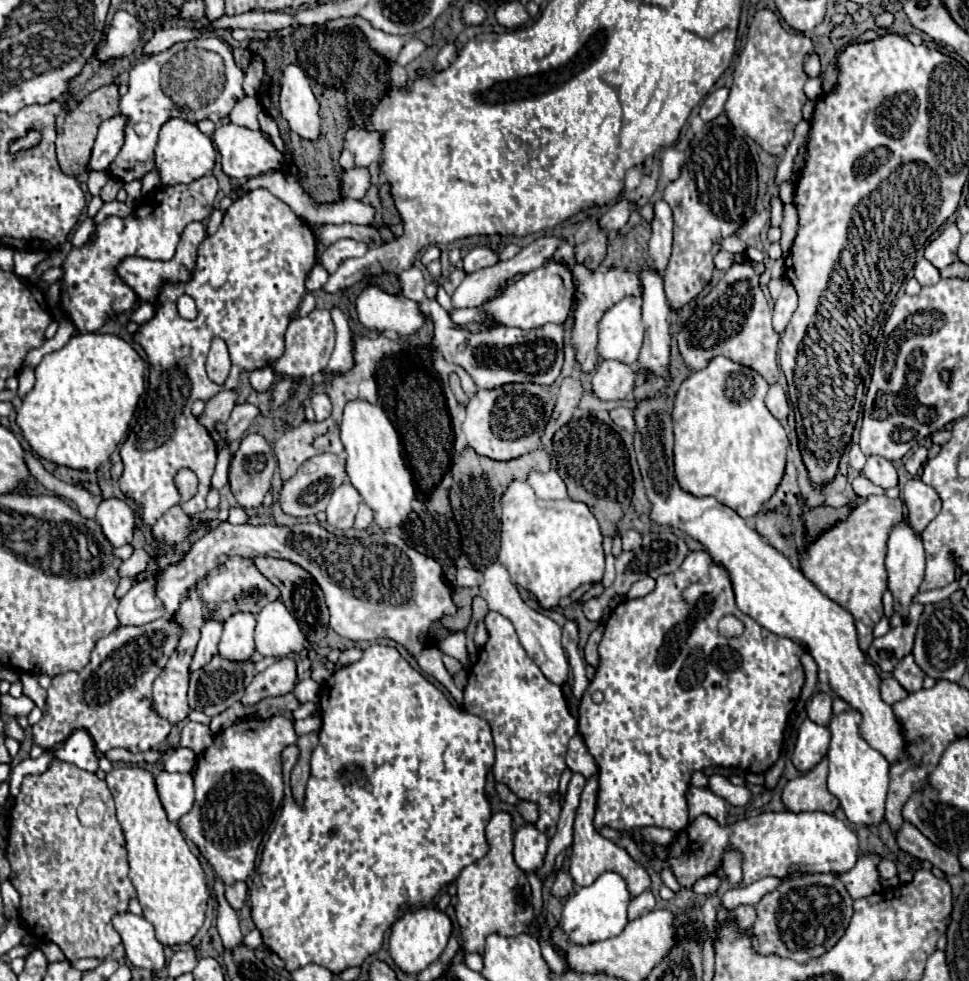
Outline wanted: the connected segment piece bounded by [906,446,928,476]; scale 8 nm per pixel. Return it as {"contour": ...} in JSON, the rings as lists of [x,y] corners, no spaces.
{"contour":[[[920,446],[920,448],[908,458],[908,462],[906,462],[906,470],[908,470],[912,476],[916,476],[918,470],[922,468],[922,464],[926,462],[926,456],[928,456],[928,450]]]}

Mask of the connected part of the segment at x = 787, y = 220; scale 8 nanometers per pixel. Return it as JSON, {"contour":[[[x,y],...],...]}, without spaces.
{"contour":[[[784,204],[784,220],[780,224],[780,230],[782,230],[780,246],[782,246],[782,252],[786,254],[788,248],[792,246],[796,230],[798,230],[798,214],[796,214],[796,208],[792,204]]]}

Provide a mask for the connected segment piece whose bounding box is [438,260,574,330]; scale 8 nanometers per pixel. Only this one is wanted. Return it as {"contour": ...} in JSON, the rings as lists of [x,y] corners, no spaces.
{"contour":[[[546,260],[540,268],[526,272],[520,280],[516,280],[514,284],[506,286],[498,296],[494,296],[492,300],[480,304],[478,308],[462,308],[462,310],[452,310],[450,306],[450,296],[440,288],[438,292],[438,304],[442,308],[448,310],[450,318],[456,324],[482,324],[486,318],[492,318],[498,324],[504,326],[516,326],[522,330],[532,330],[532,328],[540,328],[548,322],[554,322],[558,326],[564,324],[564,320],[568,318],[570,312],[570,294],[574,294],[574,282],[572,282],[572,272],[568,268],[564,268],[560,262],[554,260]]]}

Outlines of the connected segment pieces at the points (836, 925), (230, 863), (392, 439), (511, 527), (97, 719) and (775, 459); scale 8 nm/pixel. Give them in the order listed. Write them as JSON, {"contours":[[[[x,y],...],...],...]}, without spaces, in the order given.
{"contours":[[[[808,874],[802,878],[794,878],[784,882],[780,888],[764,896],[758,904],[758,918],[752,928],[752,948],[758,954],[776,954],[780,958],[790,958],[794,962],[808,962],[826,954],[846,932],[850,916],[852,916],[852,898],[848,896],[844,884],[834,874]]],[[[274,716],[268,722],[240,722],[222,730],[216,736],[216,744],[212,744],[204,754],[198,756],[196,770],[192,772],[196,800],[190,812],[178,820],[180,830],[190,838],[202,856],[210,862],[216,876],[226,884],[244,882],[254,870],[256,852],[260,848],[262,836],[268,832],[274,814],[284,798],[284,780],[282,780],[282,752],[286,746],[296,744],[298,736],[294,732],[292,720],[284,716]]],[[[366,400],[348,402],[344,408],[344,420],[340,426],[340,438],[346,448],[346,472],[352,486],[360,492],[362,500],[374,510],[374,522],[382,528],[398,528],[412,512],[414,484],[402,458],[400,438],[390,424],[380,404]]],[[[512,482],[510,488],[508,488],[508,492],[502,496],[502,534],[500,534],[498,562],[502,566],[506,566],[506,570],[510,572],[510,578],[512,578],[514,584],[526,588],[528,592],[532,592],[538,598],[538,602],[540,602],[542,608],[556,608],[558,602],[560,602],[560,598],[568,596],[580,584],[596,584],[596,582],[602,580],[602,574],[604,574],[604,552],[602,552],[602,534],[600,534],[600,528],[598,528],[598,520],[594,518],[594,514],[590,512],[590,508],[586,504],[582,504],[582,502],[574,502],[574,500],[566,498],[566,500],[562,500],[562,504],[548,502],[548,506],[546,506],[546,502],[538,500],[538,496],[532,492],[532,488],[526,482]]],[[[166,616],[144,626],[116,628],[100,638],[92,648],[88,666],[52,678],[46,706],[42,708],[44,716],[32,726],[34,744],[48,752],[66,742],[76,730],[86,730],[100,752],[126,748],[136,754],[162,744],[170,734],[170,724],[152,712],[152,682],[176,650],[178,638],[180,628]]],[[[718,356],[714,360],[710,360],[710,364],[700,370],[700,372],[692,372],[680,386],[680,390],[676,392],[674,398],[674,412],[672,412],[672,424],[674,424],[674,472],[676,472],[676,480],[680,484],[680,488],[692,496],[714,496],[718,502],[722,502],[724,506],[736,510],[742,518],[750,518],[756,516],[762,506],[770,500],[770,496],[776,492],[782,476],[784,476],[784,466],[786,466],[786,450],[788,450],[788,436],[784,432],[784,428],[780,426],[780,422],[768,412],[766,404],[764,404],[764,396],[768,392],[768,382],[754,372],[752,368],[744,368],[742,364],[736,364],[724,356]]]]}

